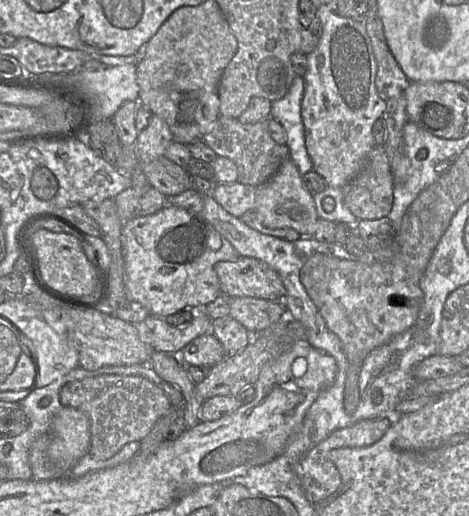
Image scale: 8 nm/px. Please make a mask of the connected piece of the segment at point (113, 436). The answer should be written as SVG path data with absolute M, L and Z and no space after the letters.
M99 375L65 384L59 393L61 404L85 413L90 421L89 455L109 459L130 442L144 439L156 421L172 407L165 392L140 376Z

